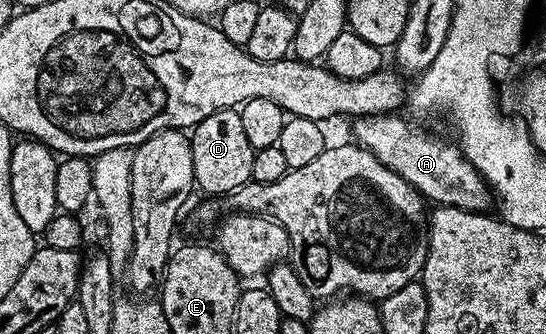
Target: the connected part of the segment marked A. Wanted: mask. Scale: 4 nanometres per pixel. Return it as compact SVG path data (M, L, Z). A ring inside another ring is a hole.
M379 113L370 117L358 117L352 125L352 140L371 151L371 155L391 167L391 171L403 175L407 183L411 183L421 192L426 202L437 207L459 207L472 213L486 212L490 208L488 205L494 204L495 197L485 181L485 176L465 158L465 154L456 144L448 145L447 142L424 133L419 126L404 121L401 115Z

